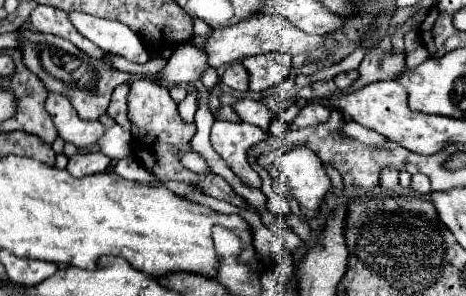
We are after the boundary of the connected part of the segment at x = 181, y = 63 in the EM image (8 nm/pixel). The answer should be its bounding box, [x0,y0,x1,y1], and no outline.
[159,42,209,92]

